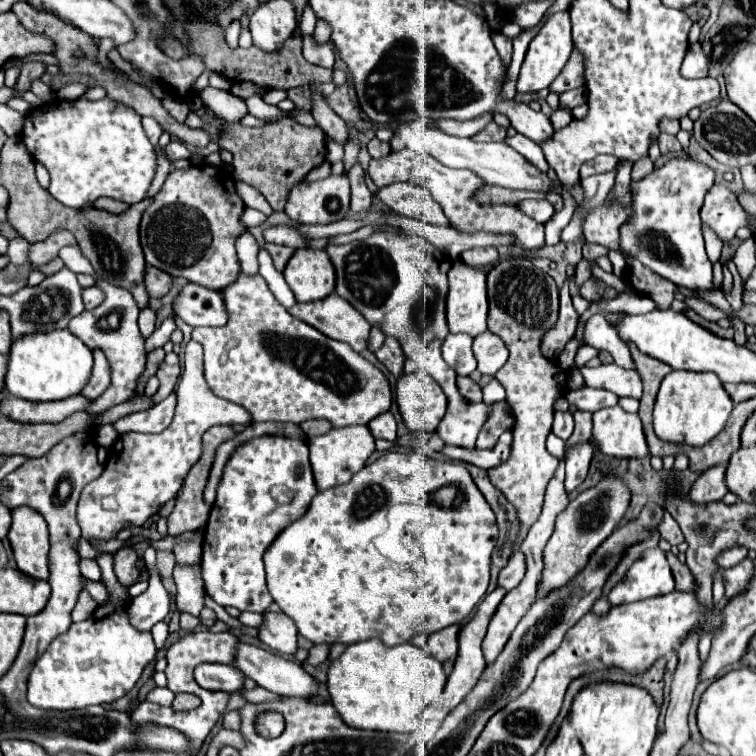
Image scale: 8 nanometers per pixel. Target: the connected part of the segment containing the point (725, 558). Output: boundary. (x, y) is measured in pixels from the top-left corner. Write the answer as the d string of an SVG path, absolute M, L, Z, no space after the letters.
M732 548L732 550L722 552L718 556L718 562L722 568L732 568L732 564L738 564L744 558L746 558L746 548Z

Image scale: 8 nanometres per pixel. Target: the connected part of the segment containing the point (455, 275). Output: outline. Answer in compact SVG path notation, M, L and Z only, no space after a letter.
M456 262L448 272L448 300L446 300L446 322L452 334L464 332L478 336L487 330L488 295L485 272L478 272L462 262Z

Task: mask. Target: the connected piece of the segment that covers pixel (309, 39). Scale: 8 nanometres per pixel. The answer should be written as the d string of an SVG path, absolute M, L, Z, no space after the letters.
M302 36L302 48L304 48L304 58L310 64L318 64L324 68L332 68L334 66L334 44L332 40L324 42L324 44L316 44L314 36Z

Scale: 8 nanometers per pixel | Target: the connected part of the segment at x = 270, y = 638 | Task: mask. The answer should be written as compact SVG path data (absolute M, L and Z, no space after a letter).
M264 612L264 622L258 626L258 638L264 644L290 656L298 648L296 636L296 624L292 624L290 616L284 616L282 612Z

